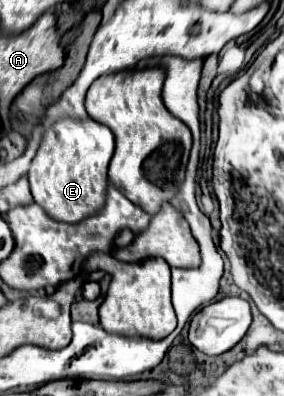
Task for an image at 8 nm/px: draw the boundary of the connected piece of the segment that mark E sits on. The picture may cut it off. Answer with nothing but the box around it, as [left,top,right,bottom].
[29,117,115,223]

